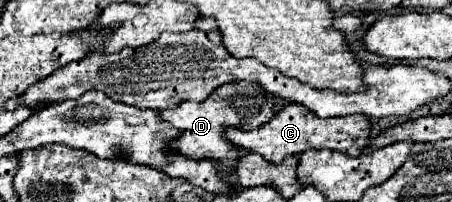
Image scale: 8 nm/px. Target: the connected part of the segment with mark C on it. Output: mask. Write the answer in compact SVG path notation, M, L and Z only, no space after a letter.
M288 104L284 106L272 122L266 122L250 132L238 130L236 126L228 126L224 130L224 138L232 142L234 146L240 146L248 152L256 152L268 162L282 162L288 156L302 154L308 148L328 148L342 152L346 156L358 156L364 146L368 146L368 134L370 132L370 120L366 116L346 116L346 118L318 118L310 110L306 110L300 104Z

